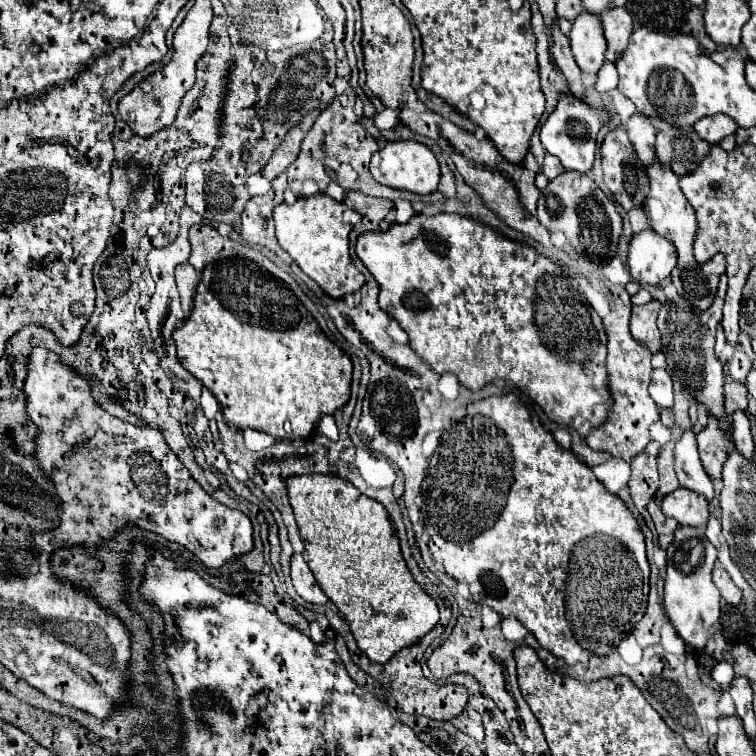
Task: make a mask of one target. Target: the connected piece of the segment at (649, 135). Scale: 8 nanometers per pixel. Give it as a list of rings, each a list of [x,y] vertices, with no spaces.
[[[633,114],[627,122],[627,134],[631,144],[635,146],[635,152],[639,156],[639,160],[649,166],[655,162],[655,126],[651,124],[651,120],[643,114]]]

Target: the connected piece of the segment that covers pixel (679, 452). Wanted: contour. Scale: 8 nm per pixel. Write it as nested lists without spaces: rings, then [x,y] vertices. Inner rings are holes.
[[[687,430],[675,446],[675,472],[683,488],[693,490],[705,496],[707,500],[713,500],[713,482],[703,470],[703,464],[697,452],[695,434],[691,430]]]

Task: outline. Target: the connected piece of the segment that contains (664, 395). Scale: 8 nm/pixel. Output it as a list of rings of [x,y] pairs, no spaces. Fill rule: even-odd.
[[[653,370],[649,394],[657,406],[667,408],[673,404],[673,382],[665,370]]]

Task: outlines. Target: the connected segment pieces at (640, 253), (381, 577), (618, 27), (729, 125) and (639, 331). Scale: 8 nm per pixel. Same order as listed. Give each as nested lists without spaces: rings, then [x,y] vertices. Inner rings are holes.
[[[653,230],[639,232],[629,242],[627,264],[635,282],[661,284],[677,264],[675,248]]]
[[[327,474],[291,476],[287,480],[287,494],[301,530],[301,540],[305,544],[305,560],[325,596],[349,622],[359,650],[371,662],[389,662],[391,656],[395,656],[401,648],[421,640],[439,622],[437,602],[413,580],[401,556],[397,534],[383,504],[361,494],[351,482]]]
[[[613,8],[613,10],[607,10],[605,14],[601,14],[601,22],[603,22],[605,38],[607,38],[605,58],[609,62],[615,62],[629,42],[629,34],[633,28],[631,16],[627,14],[625,8]]]
[[[713,114],[709,118],[701,118],[693,128],[697,130],[699,138],[709,142],[711,146],[719,144],[725,136],[737,132],[737,124],[727,114]]]
[[[651,300],[645,306],[633,306],[631,314],[631,334],[639,342],[645,342],[649,350],[655,354],[661,348],[661,332],[657,328],[657,314],[661,304],[657,300]]]

